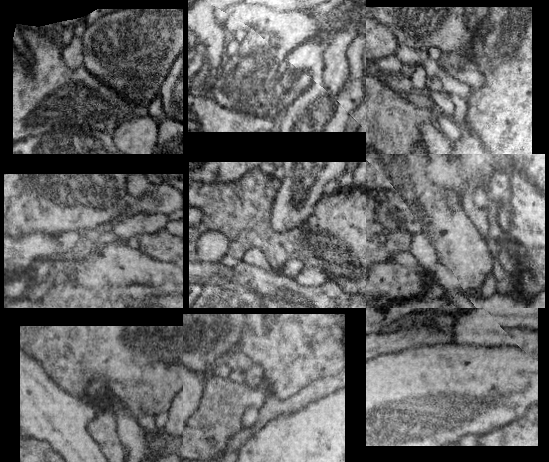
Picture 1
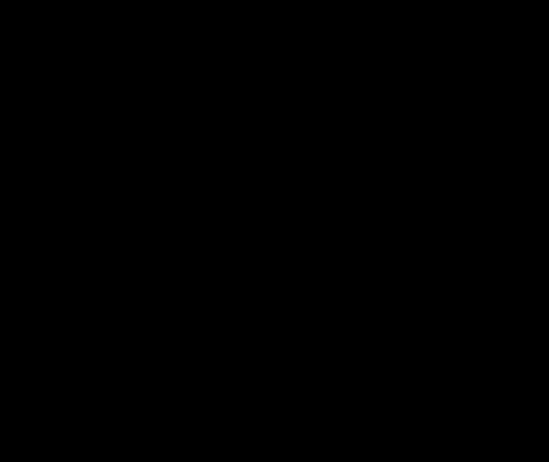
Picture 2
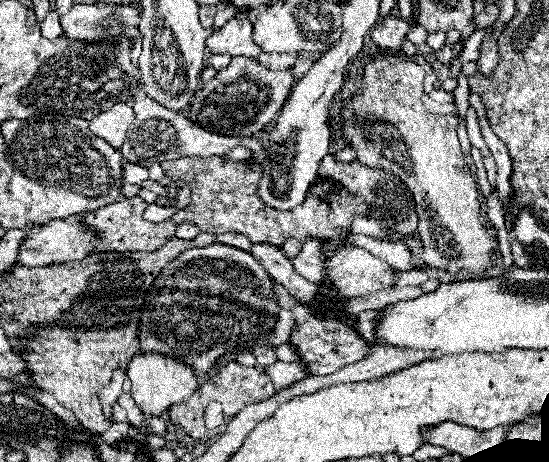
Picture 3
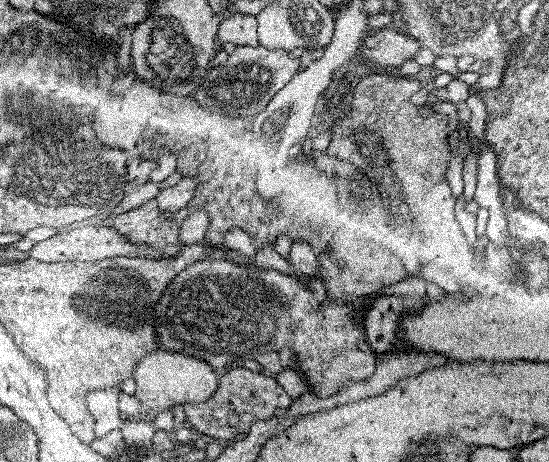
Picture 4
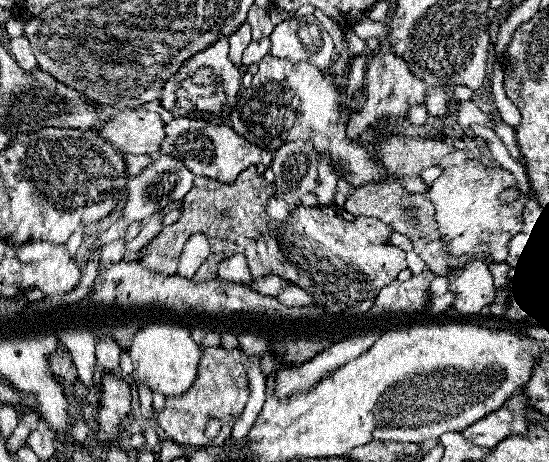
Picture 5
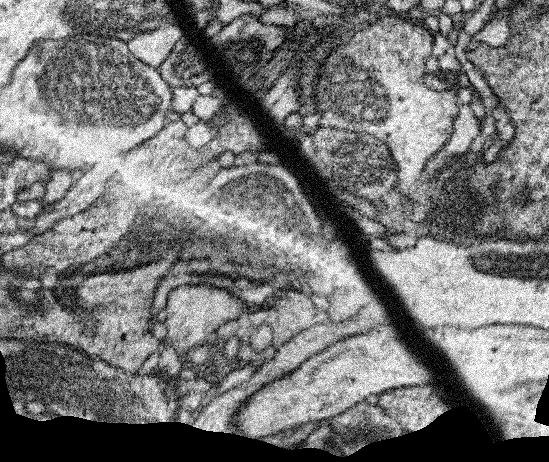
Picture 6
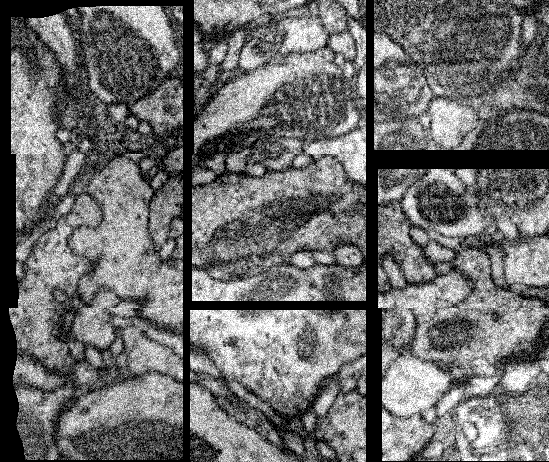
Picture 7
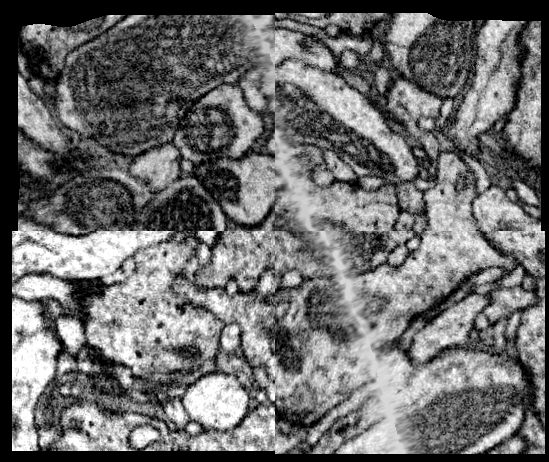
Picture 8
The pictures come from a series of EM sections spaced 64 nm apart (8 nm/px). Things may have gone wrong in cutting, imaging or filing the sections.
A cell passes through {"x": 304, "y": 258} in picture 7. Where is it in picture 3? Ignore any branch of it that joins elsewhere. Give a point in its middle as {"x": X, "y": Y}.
{"x": 309, "y": 266}

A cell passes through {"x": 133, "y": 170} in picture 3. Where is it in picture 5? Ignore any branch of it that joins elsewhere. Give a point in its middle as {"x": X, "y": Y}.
{"x": 134, "y": 165}

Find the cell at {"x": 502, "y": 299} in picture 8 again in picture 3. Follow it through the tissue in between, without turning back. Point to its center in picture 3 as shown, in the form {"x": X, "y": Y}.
{"x": 392, "y": 125}

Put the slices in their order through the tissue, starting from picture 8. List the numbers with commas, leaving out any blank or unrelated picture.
8, 7, 5, 1, 4, 3, 6

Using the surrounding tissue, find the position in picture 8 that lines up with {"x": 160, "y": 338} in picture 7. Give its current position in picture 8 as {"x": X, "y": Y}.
{"x": 429, "y": 314}

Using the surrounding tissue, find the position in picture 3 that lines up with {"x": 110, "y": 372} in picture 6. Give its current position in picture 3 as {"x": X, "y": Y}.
{"x": 84, "y": 427}

